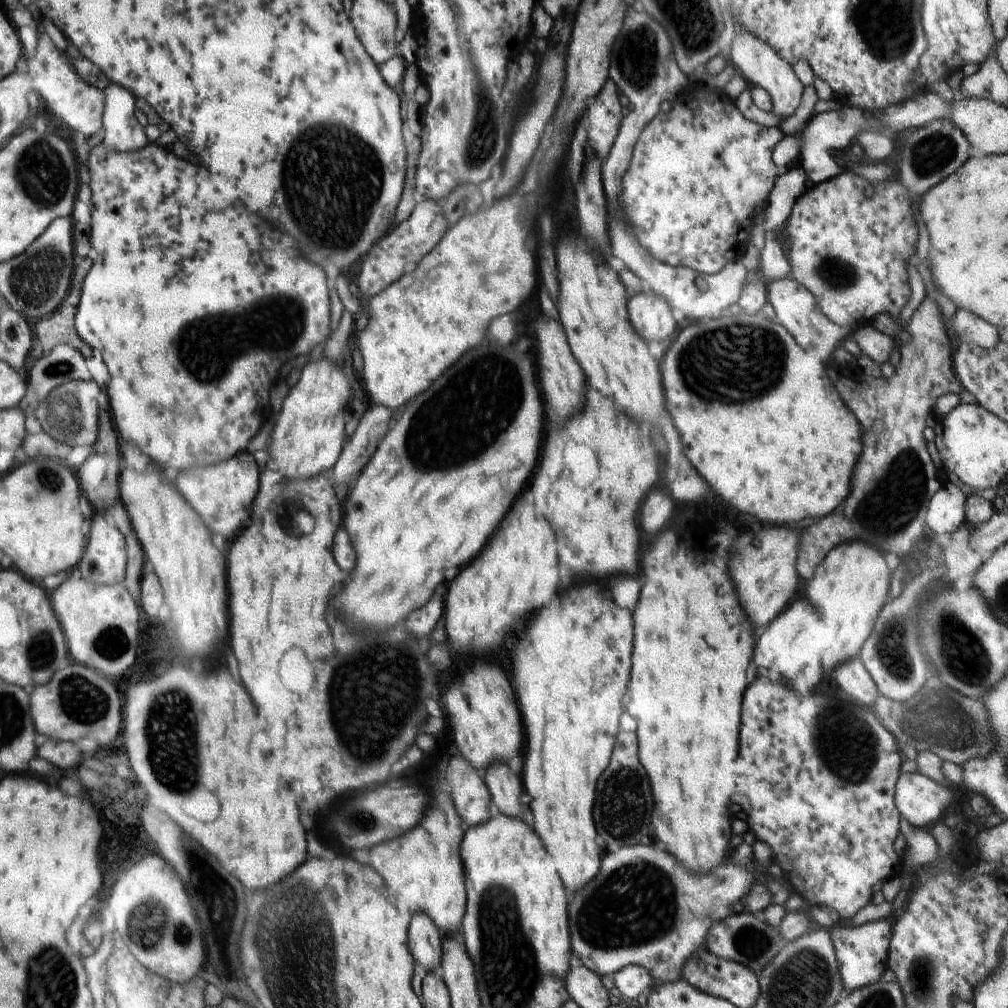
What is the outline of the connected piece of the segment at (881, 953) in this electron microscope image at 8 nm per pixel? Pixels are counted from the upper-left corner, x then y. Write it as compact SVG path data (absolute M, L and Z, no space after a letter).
M885 917L855 927L848 927L845 922L839 922L829 929L836 950L836 959L840 964L840 976L844 982L845 993L874 984L888 970L888 950L893 932L893 928L890 928L892 921L893 919Z

